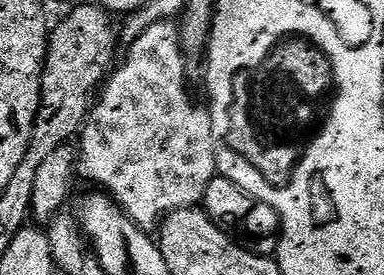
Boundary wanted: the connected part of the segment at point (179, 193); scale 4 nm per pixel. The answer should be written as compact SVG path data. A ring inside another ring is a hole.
M173 21L152 23L143 34L137 39L132 40L130 47L133 48L130 49L129 56L125 59L125 64L123 64L121 68L118 66L116 70L108 76L99 98L94 102L89 112L89 118L85 120L85 125L81 129L79 136L79 144L81 143L81 147L79 146L79 171L82 176L85 174L87 178L94 179L97 183L102 183L102 185L105 186L102 188L113 196L114 201L119 204L144 231L152 232L154 228L158 226L159 221L164 219L170 211L197 207L198 204L204 200L205 194L207 193L207 185L211 185L211 181L217 178L219 174L217 169L217 144L213 141L213 126L211 125L208 106L201 104L200 107L200 105L189 96L189 79L185 76L185 62L187 62L187 56L185 52L181 50L181 32L178 24Z

